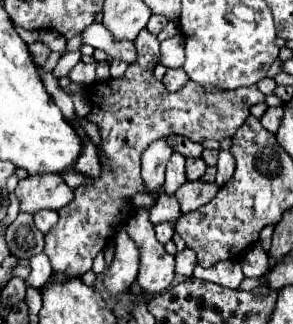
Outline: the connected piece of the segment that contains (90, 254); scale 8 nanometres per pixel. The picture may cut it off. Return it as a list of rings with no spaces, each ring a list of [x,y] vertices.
[[[146,28],[138,34],[138,38],[134,40],[138,58],[136,62],[132,62],[128,66],[128,70],[124,72],[124,76],[120,78],[110,78],[106,82],[92,82],[86,88],[86,96],[90,102],[90,112],[88,112],[88,122],[96,124],[100,128],[100,146],[98,146],[98,156],[104,156],[104,160],[100,160],[102,172],[98,178],[90,178],[90,184],[78,186],[74,190],[74,200],[58,210],[58,224],[50,230],[50,234],[46,236],[46,246],[44,252],[48,254],[52,268],[56,272],[64,272],[70,276],[88,272],[92,268],[92,260],[98,252],[102,252],[106,248],[106,244],[114,238],[118,226],[122,224],[124,216],[128,218],[134,210],[134,194],[138,192],[148,192],[144,190],[144,182],[140,176],[140,156],[142,152],[148,148],[150,142],[158,140],[158,138],[166,138],[168,135],[177,134],[190,138],[192,142],[204,142],[204,140],[222,140],[222,138],[230,138],[234,136],[234,132],[238,130],[240,124],[244,124],[244,120],[250,116],[250,108],[258,102],[264,102],[264,94],[256,88],[256,86],[248,86],[248,88],[240,88],[240,90],[228,90],[228,92],[204,92],[202,86],[196,86],[196,82],[188,82],[180,92],[170,94],[164,86],[162,80],[156,80],[152,70],[156,66],[156,62],[160,60],[160,42],[156,36],[152,36]]]

